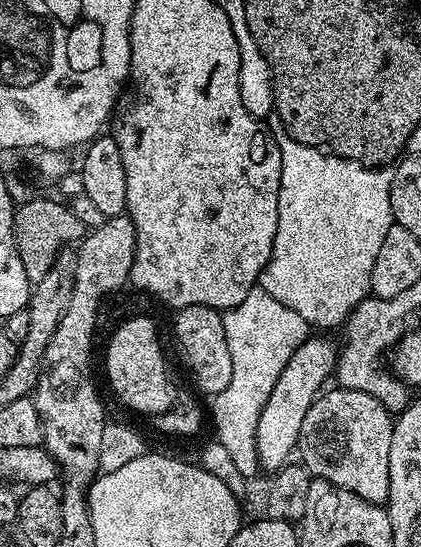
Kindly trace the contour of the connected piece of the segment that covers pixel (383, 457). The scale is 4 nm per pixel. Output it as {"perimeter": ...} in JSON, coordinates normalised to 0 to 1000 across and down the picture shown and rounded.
{"perimeter":[[[779,709],[734,744],[715,773],[705,835],[741,874],[838,898],[886,923],[910,923],[924,905],[924,810],[933,810],[933,762],[914,742],[867,715]]]}

